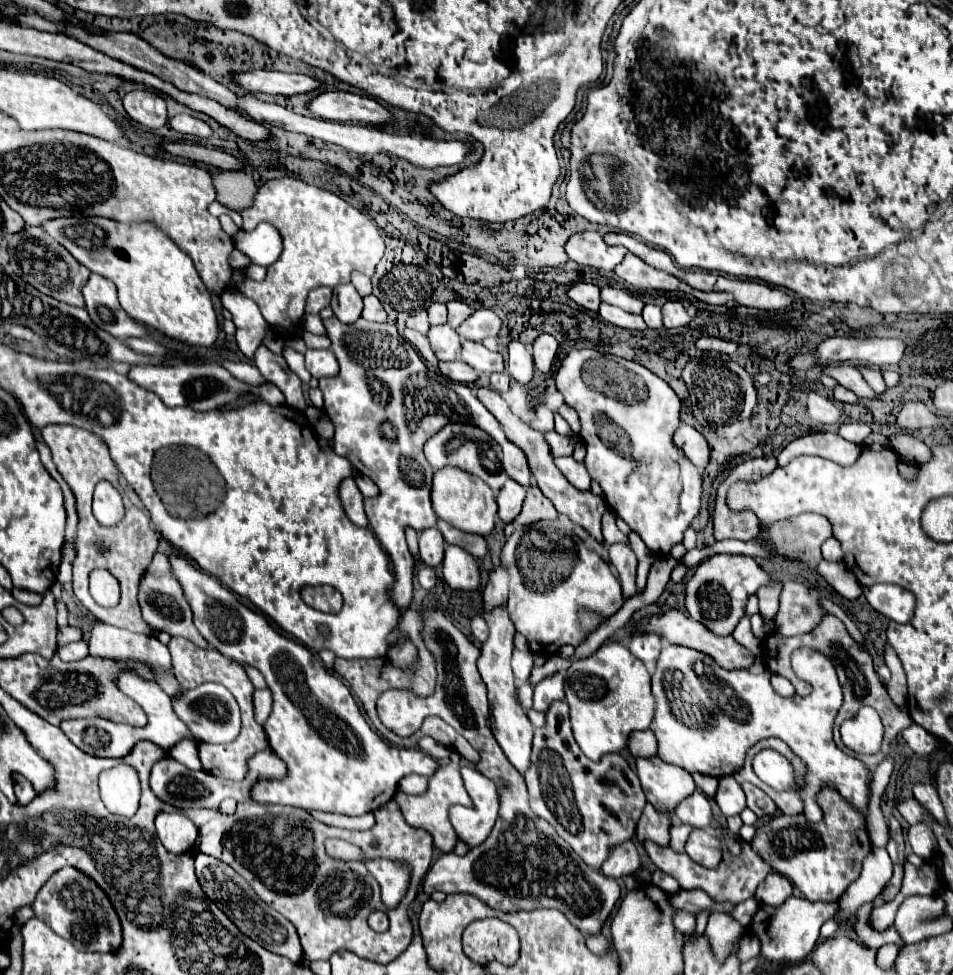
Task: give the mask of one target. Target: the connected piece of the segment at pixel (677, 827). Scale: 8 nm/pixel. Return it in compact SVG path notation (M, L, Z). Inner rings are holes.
M680 822L672 824L672 828L670 828L670 848L674 852L684 852L684 844L686 844L686 838L688 838L690 832L692 832L692 826L684 826Z

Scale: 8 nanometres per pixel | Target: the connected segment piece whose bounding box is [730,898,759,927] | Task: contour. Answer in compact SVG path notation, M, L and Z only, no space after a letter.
M750 898L746 902L735 906L730 915L736 919L742 926L747 926L747 919L749 919L749 911L753 911L753 907L759 907L755 898Z

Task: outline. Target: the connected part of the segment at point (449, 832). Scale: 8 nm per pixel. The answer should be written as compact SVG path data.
M450 762L450 764L444 764L440 766L434 776L430 776L428 780L428 790L424 794L418 794L418 796L408 796L408 794L402 794L402 792L396 792L396 802L406 818L408 824L416 826L416 828L424 828L432 834L434 838L434 846L440 848L442 852L454 852L454 846L458 842L458 836L450 824L450 818L448 818L448 808L450 804L464 804L464 806L472 806L472 800L464 788L464 782L462 782L462 776L460 776L460 766Z

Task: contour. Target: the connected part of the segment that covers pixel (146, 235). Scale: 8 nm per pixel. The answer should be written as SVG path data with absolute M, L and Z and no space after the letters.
M98 216L58 218L46 222L44 230L68 248L68 252L90 272L102 274L116 284L120 306L132 320L186 346L212 348L216 344L220 324L212 294L198 278L192 258L150 222L120 224Z

